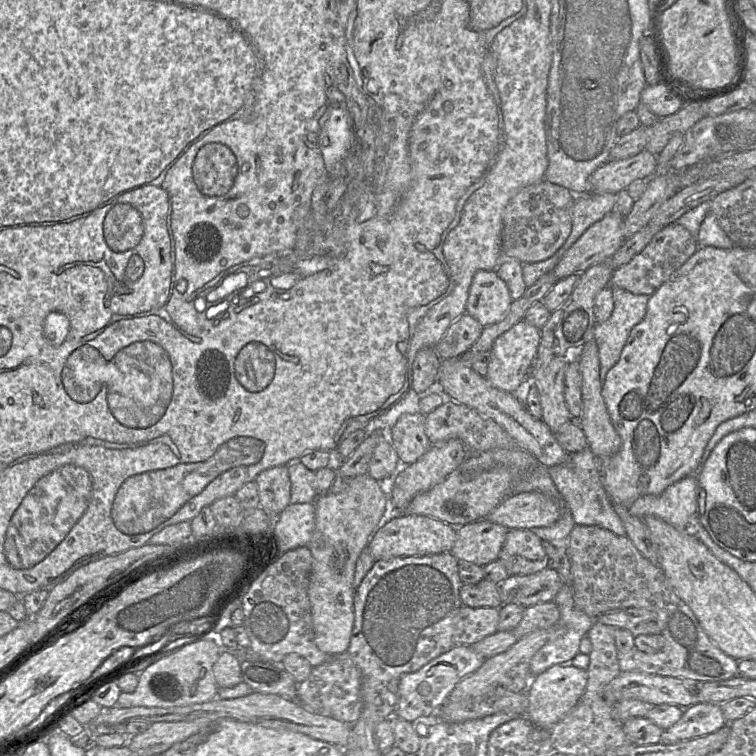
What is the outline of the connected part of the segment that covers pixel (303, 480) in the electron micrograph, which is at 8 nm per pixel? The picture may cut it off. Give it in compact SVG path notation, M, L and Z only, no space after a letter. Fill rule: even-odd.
M291 460L288 465L291 481L290 504L315 503L320 495L317 490L317 477L299 460Z

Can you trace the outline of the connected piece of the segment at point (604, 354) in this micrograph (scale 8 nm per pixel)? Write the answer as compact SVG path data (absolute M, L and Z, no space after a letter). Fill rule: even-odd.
M611 286L611 290L614 302L613 311L606 321L595 323L593 329L593 339L597 344L599 352L601 386L605 381L608 371L619 360L631 329L643 320L649 300L648 295L633 294L617 286Z

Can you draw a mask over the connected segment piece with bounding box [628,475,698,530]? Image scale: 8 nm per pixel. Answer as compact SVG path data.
M694 475L687 476L670 485L660 495L639 497L629 508L629 514L642 518L655 516L666 523L684 530L689 519L697 515L698 481Z

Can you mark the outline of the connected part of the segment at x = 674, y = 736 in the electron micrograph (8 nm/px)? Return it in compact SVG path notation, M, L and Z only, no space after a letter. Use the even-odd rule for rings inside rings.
M695 703L683 710L678 722L663 730L661 742L676 743L711 734L726 725L721 704Z

